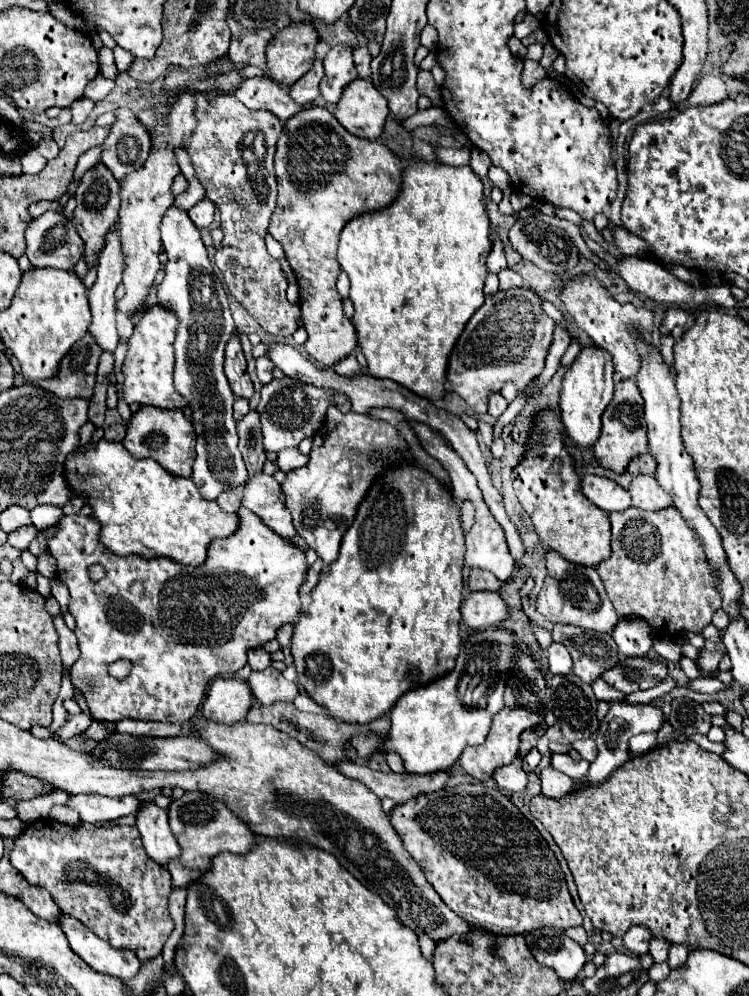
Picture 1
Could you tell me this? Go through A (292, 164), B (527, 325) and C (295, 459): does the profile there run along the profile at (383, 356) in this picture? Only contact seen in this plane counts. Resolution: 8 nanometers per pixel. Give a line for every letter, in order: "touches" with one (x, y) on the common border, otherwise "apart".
A: touches (364, 213)
B: touches (457, 340)
C: apart

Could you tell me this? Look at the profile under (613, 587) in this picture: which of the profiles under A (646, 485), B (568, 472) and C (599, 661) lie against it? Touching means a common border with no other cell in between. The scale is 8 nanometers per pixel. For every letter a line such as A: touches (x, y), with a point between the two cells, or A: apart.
A: touches (649, 510)
B: touches (610, 541)
C: apart

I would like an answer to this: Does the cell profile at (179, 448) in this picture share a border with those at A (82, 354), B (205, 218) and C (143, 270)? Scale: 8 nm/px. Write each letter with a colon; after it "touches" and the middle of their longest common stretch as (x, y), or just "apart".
A: apart
B: apart
C: apart

